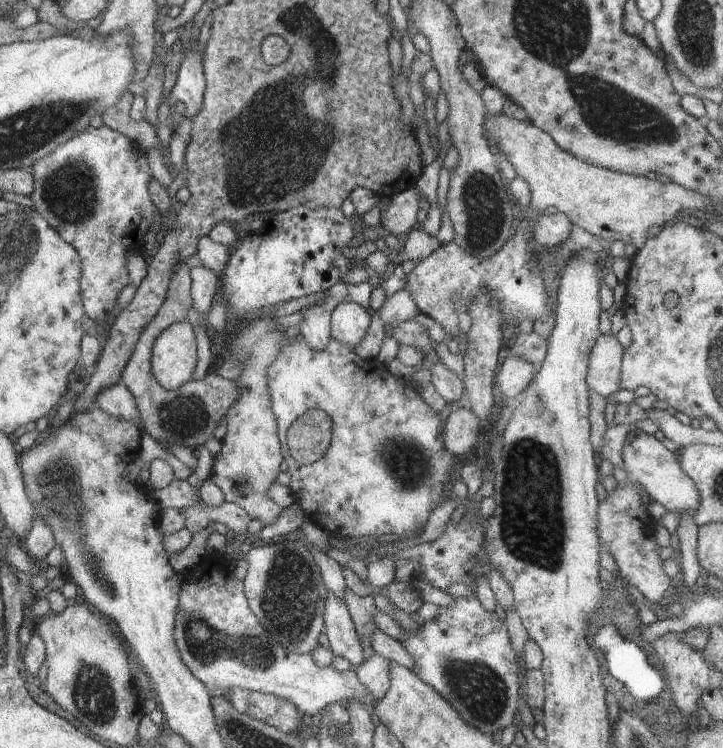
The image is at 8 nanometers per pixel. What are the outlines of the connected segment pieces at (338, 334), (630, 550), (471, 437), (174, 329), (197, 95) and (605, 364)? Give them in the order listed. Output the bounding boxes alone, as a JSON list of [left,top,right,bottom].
[[331,301,370,349],[597,478,671,605],[443,408,481,457],[151,320,197,391],[171,43,205,119],[586,334,624,400]]

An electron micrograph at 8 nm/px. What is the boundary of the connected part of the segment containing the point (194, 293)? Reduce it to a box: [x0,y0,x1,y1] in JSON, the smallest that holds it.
[187,255,218,314]

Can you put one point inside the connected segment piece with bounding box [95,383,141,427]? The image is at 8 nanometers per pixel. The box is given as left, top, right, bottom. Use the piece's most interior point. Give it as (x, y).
(116, 400)

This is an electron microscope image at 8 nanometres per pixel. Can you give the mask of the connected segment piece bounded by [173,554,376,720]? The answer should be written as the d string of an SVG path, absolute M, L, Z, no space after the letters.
M206 554L202 561L187 571L187 576L181 581L173 637L180 660L188 667L192 676L202 681L208 692L222 688L226 693L232 689L242 689L274 695L276 698L292 702L308 720L313 714L318 714L327 708L329 703L358 699L368 710L372 710L372 706L376 704L373 696L370 696L366 688L361 685L354 668L344 673L331 667L319 668L312 660L312 656L291 653L272 640L250 610L243 580L235 575L234 558L227 555Z

